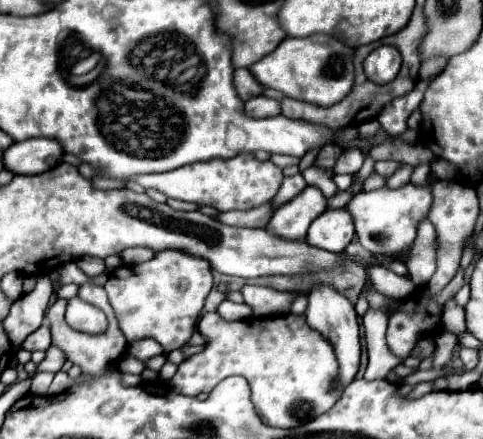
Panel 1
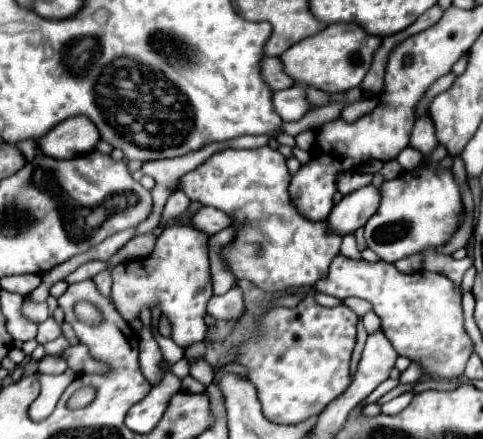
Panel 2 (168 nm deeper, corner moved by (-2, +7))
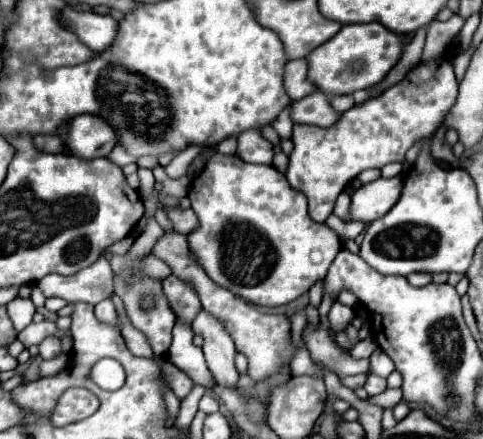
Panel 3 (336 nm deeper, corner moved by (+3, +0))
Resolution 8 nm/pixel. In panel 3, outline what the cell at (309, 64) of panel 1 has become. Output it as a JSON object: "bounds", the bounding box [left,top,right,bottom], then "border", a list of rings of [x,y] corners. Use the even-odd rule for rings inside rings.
{"bounds":[307,23,411,95],"border":[[[381,23],[345,25],[333,39],[311,51],[311,55],[307,57],[309,79],[319,87],[319,91],[327,95],[349,95],[359,89],[373,87],[381,83],[397,65],[407,43],[411,43],[409,35],[393,33]]]}

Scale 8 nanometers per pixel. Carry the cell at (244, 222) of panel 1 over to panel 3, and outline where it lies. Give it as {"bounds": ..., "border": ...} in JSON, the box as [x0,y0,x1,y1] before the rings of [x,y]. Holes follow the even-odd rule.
{"bounds":[165,207,197,235],"border":[[[181,207],[165,209],[165,215],[171,221],[171,227],[175,233],[187,235],[187,231],[193,231],[197,227],[197,217],[195,217],[193,209],[181,209]]]}

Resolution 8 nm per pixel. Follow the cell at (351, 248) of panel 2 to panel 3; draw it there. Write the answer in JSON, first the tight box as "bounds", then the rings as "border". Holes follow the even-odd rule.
{"bounds":[325,213,365,240],"border":[[[333,213],[327,218],[325,223],[336,231],[341,238],[348,238],[351,240],[354,240],[365,228],[365,223],[361,221],[345,223]]]}

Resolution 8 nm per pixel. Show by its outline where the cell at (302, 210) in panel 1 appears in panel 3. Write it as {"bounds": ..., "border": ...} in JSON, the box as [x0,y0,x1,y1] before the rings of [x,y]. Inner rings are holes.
{"bounds":[287,55,457,223],"border":[[[441,55],[433,61],[419,63],[407,77],[361,105],[355,105],[341,115],[333,127],[295,125],[293,151],[289,155],[287,181],[309,199],[309,215],[313,221],[323,223],[335,205],[337,195],[365,169],[381,169],[393,161],[405,161],[405,151],[413,141],[431,137],[443,123],[449,109],[455,105],[457,87],[451,57]]]}

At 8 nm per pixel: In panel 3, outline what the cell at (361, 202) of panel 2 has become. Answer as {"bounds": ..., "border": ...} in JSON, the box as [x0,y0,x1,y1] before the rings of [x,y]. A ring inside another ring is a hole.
{"bounds":[351,177,403,223],"border":[[[379,177],[373,183],[363,185],[353,193],[353,203],[351,203],[351,215],[355,221],[365,221],[371,223],[379,217],[383,217],[393,203],[399,201],[403,191],[403,177]]]}

